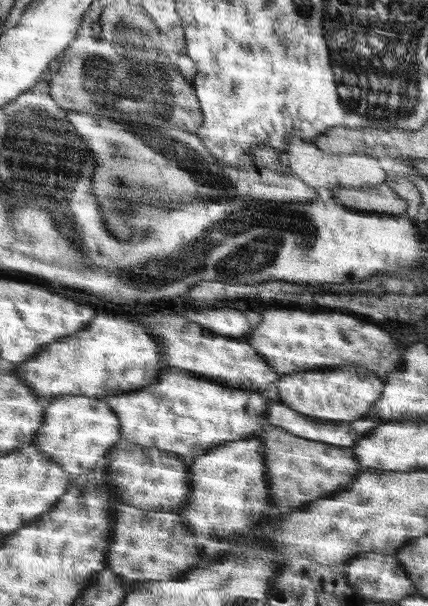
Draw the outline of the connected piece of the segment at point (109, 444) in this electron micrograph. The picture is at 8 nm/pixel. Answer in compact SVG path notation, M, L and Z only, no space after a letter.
M66 395L54 399L47 405L44 424L33 436L31 444L56 461L61 469L73 476L86 475L101 465L108 451L120 441L120 421L104 398L86 395Z

